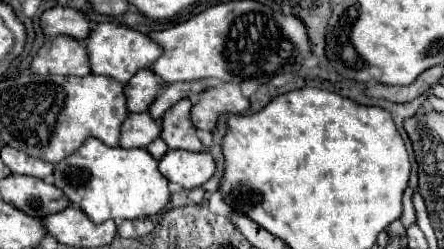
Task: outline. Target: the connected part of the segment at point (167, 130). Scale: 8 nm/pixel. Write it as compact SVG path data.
M184 98L162 116L162 140L168 144L168 148L182 148L192 152L202 150L202 142L196 136L196 126L190 120L190 112L192 102Z

